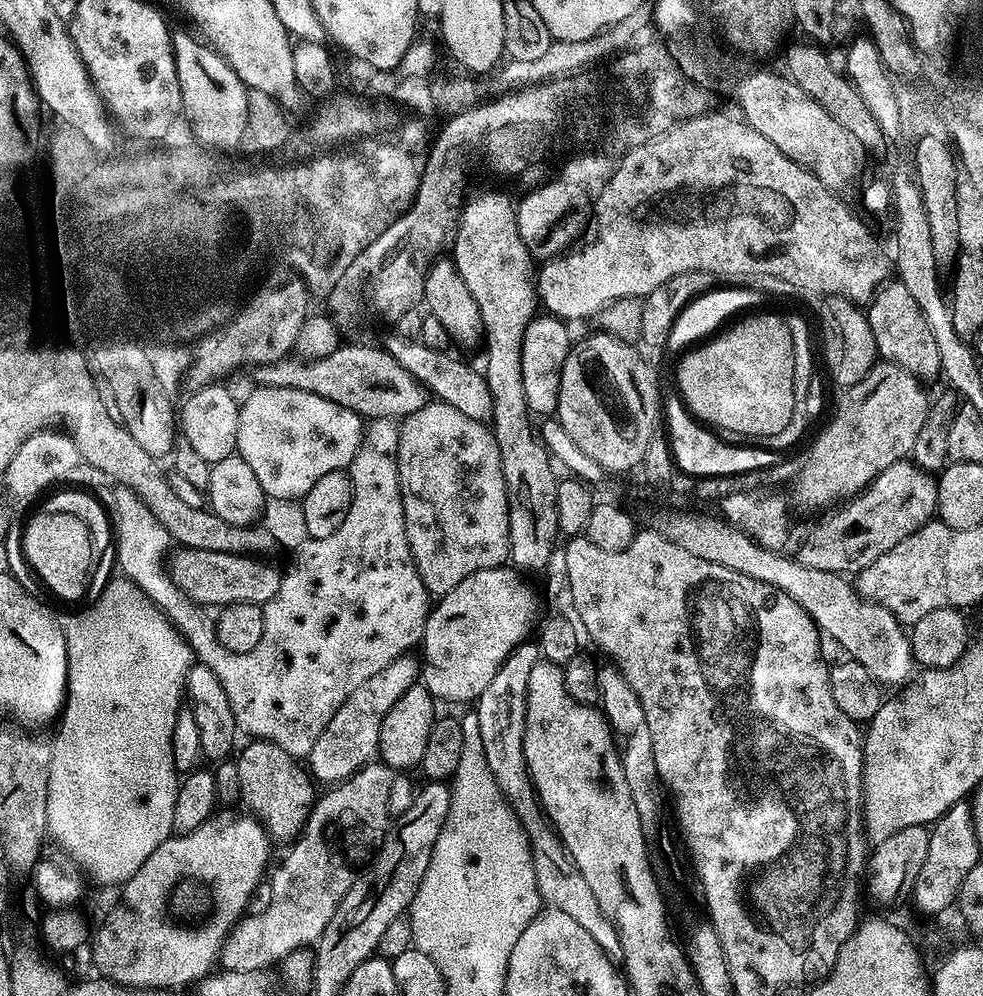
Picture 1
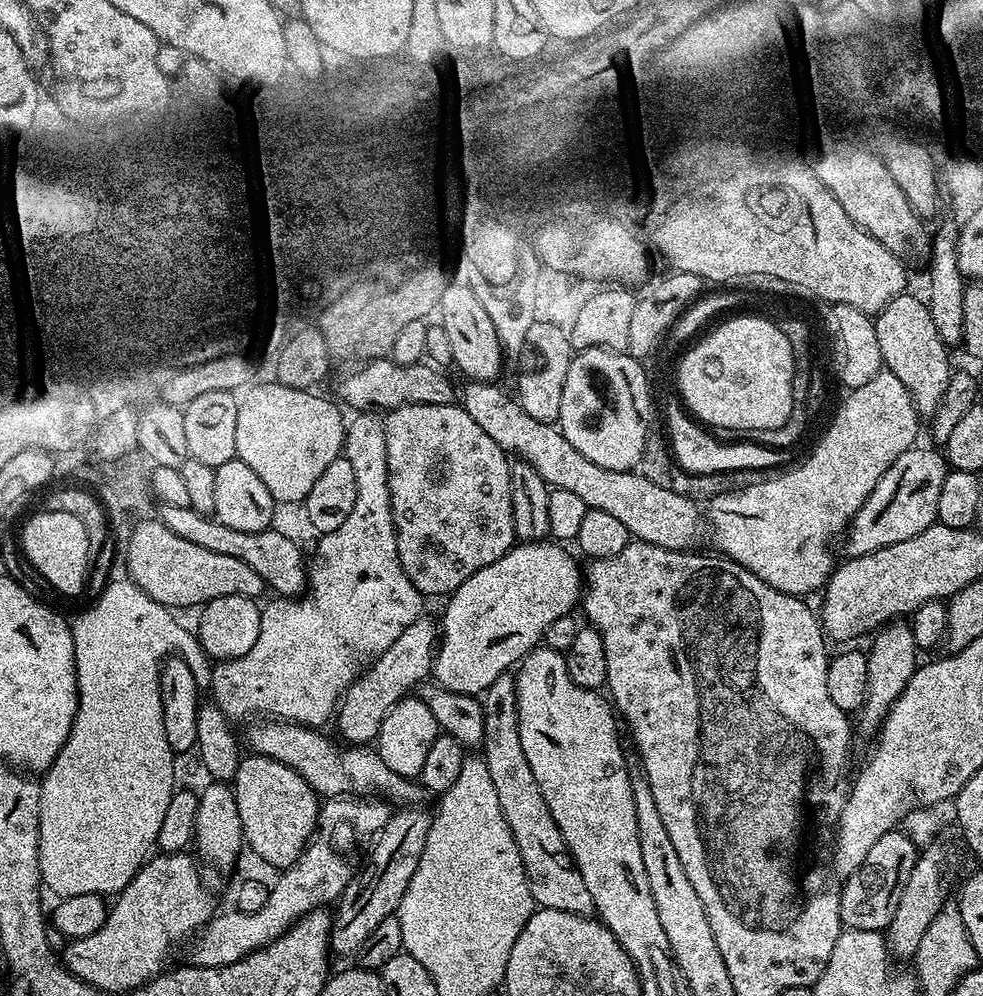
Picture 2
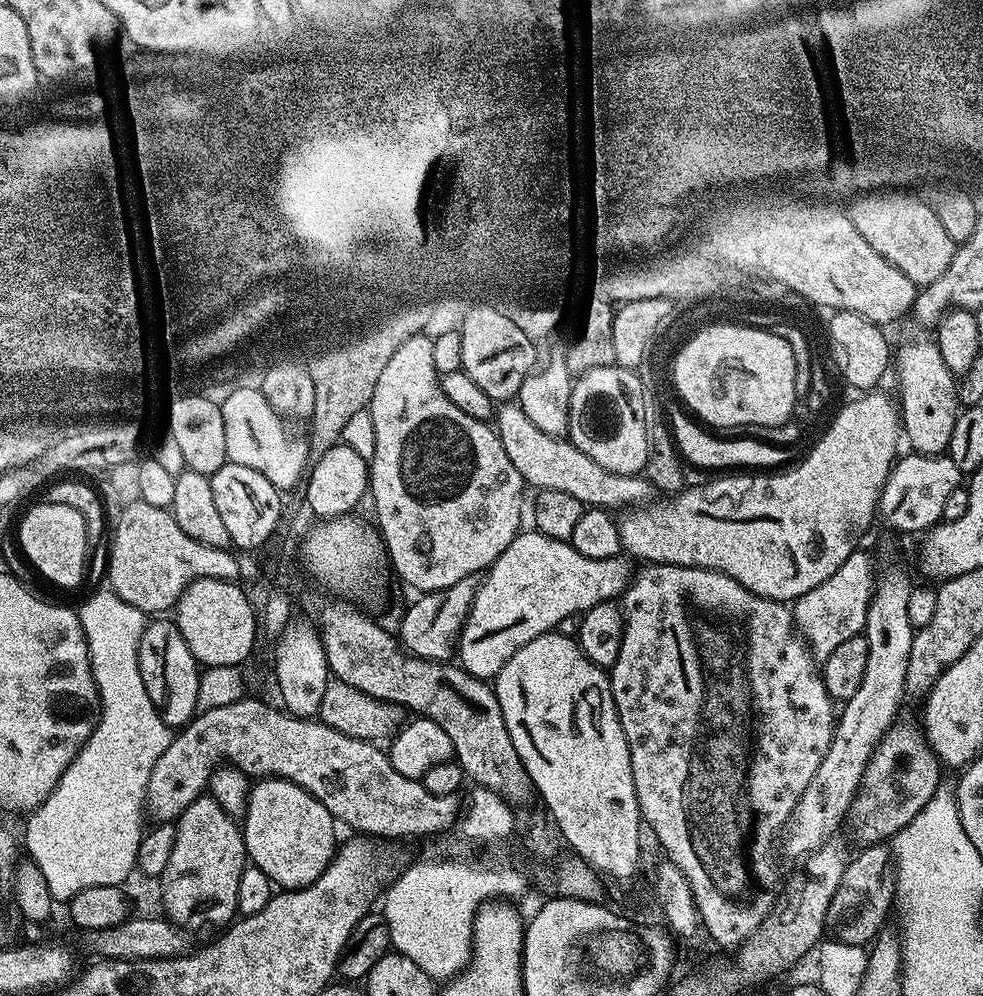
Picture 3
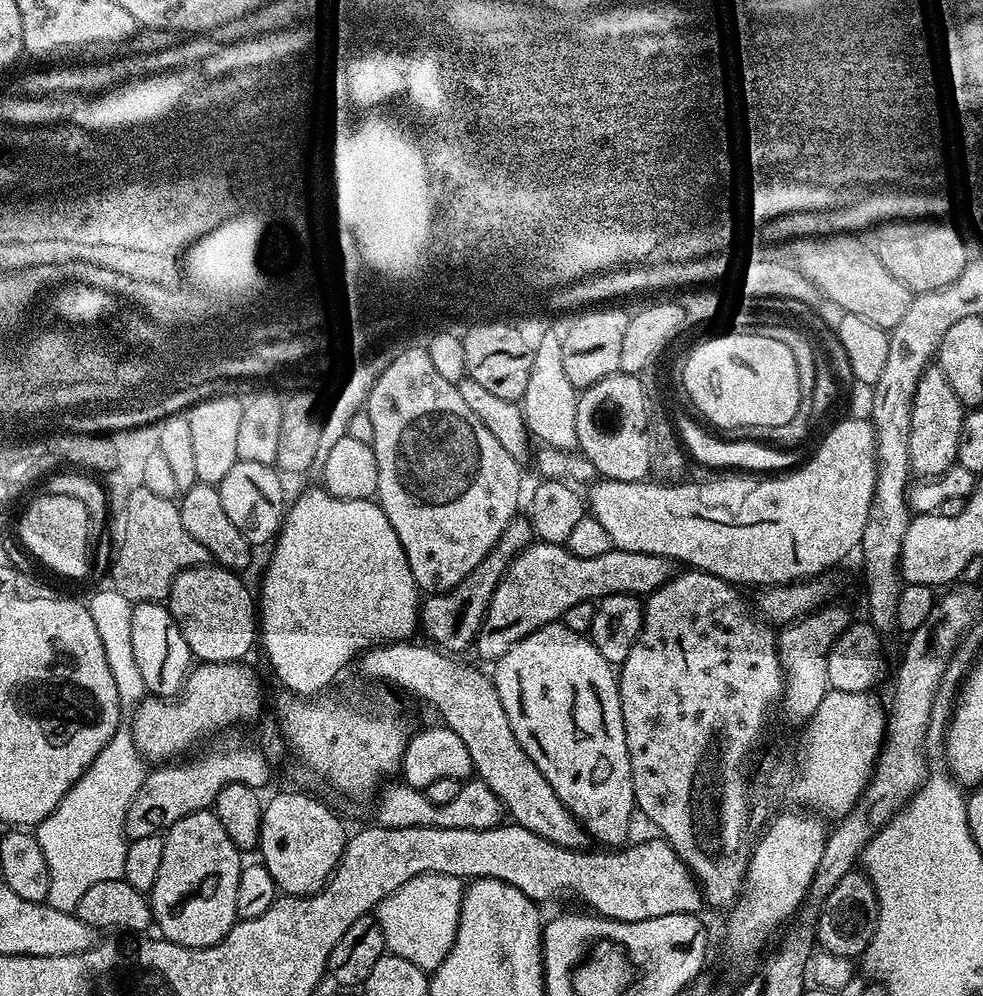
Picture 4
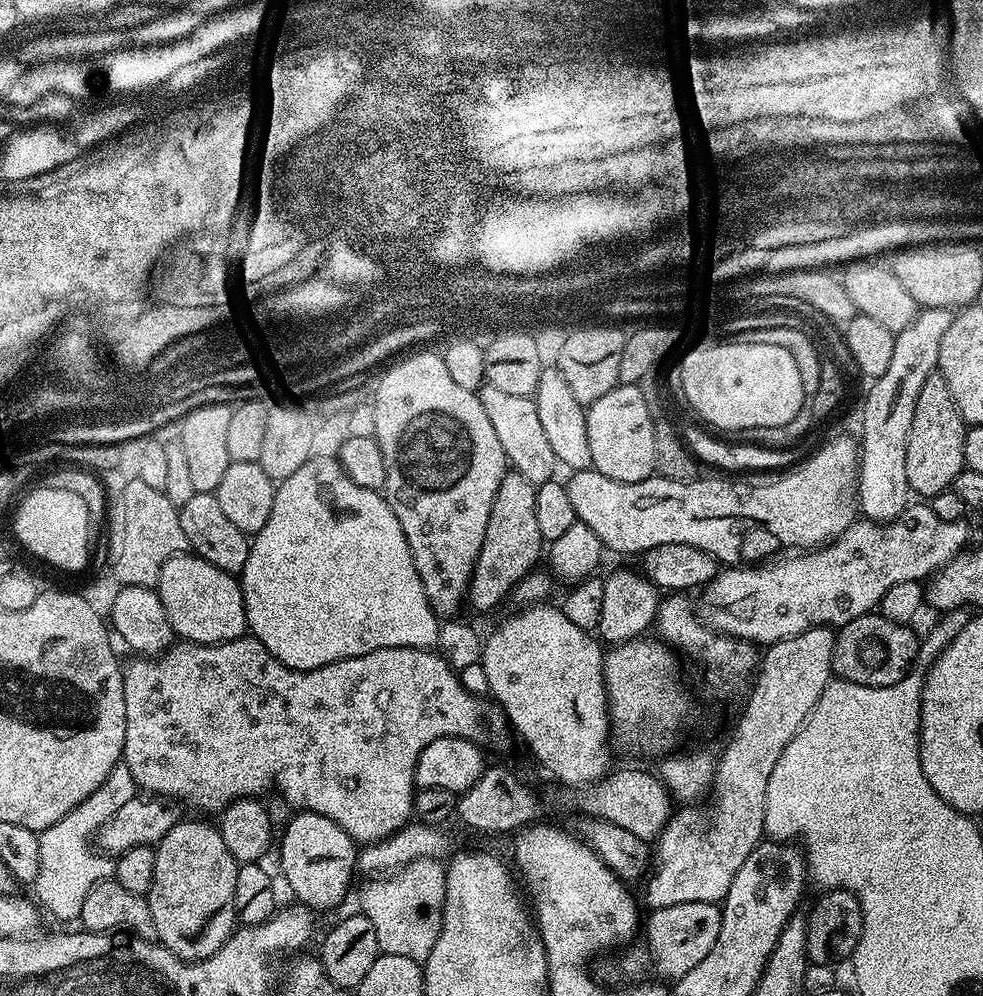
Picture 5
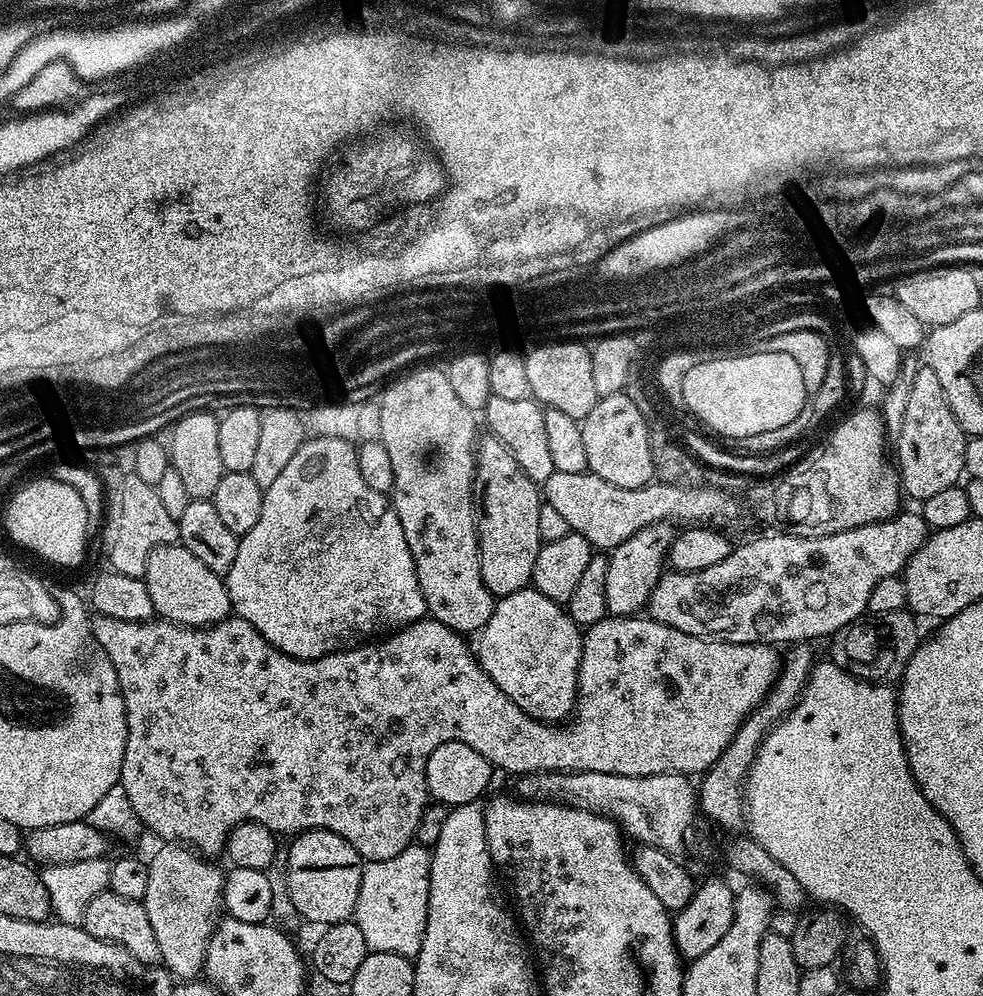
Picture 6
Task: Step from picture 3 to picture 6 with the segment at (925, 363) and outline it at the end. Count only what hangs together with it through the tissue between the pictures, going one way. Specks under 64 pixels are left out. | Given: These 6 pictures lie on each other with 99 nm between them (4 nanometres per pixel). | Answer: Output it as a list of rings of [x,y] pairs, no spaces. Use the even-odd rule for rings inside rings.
[[[923,366],[911,377],[910,402],[906,402],[906,418],[902,422],[896,439],[894,460],[903,491],[922,502],[946,490],[946,486],[957,483],[965,475],[964,442],[966,434],[958,426],[948,405],[942,382],[931,366]]]

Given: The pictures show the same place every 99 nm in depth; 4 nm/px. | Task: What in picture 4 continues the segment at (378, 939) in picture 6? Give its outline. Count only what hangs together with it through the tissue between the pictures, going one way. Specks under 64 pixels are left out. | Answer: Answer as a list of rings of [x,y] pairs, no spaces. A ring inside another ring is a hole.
[[[427,872],[424,876],[415,876],[410,882],[398,886],[374,909],[376,921],[382,926],[382,934],[387,951],[398,958],[406,958],[406,962],[414,962],[426,973],[433,973],[437,966],[450,952],[454,944],[458,922],[460,921],[460,907],[464,897],[465,885],[459,876],[439,876],[437,872]]]

